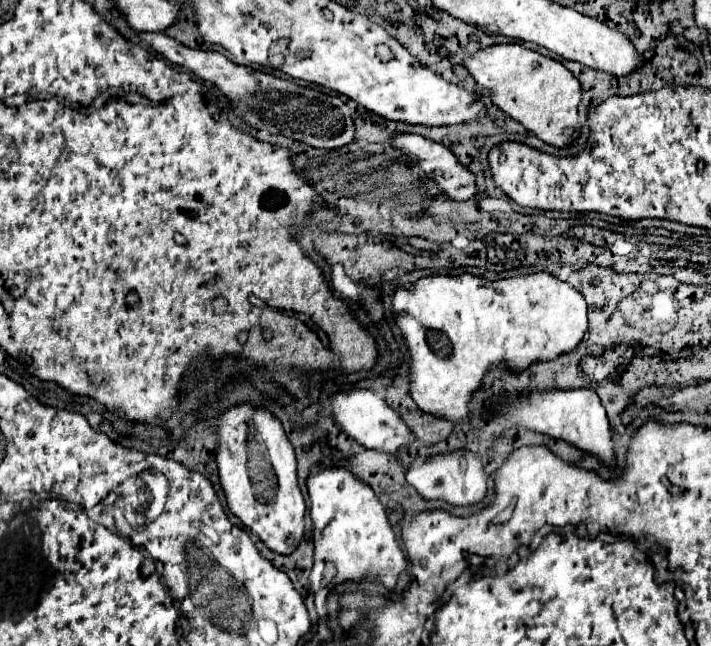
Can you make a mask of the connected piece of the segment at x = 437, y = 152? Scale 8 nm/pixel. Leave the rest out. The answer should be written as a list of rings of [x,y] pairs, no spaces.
[[[396,135],[392,139],[392,145],[396,149],[400,149],[404,155],[408,155],[412,161],[418,163],[418,167],[430,177],[434,179],[440,189],[452,197],[452,199],[472,199],[478,195],[478,187],[476,187],[476,175],[458,161],[458,157],[444,145],[432,141],[432,139],[426,139],[422,135]]]

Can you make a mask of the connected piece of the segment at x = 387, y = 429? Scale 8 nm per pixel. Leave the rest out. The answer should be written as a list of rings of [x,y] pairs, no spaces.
[[[366,389],[338,393],[338,395],[332,395],[332,407],[334,407],[334,419],[342,425],[342,429],[366,449],[378,449],[378,451],[394,455],[400,449],[410,447],[416,439],[416,435],[404,423],[400,413],[394,411],[392,407],[388,407],[384,397],[378,393],[372,393]]]

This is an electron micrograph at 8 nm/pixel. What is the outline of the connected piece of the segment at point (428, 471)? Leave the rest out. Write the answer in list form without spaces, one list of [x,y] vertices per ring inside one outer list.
[[[454,451],[448,455],[434,455],[432,459],[418,457],[406,471],[406,481],[426,499],[446,501],[456,507],[470,507],[482,503],[488,491],[488,477],[484,473],[482,461],[470,451]]]

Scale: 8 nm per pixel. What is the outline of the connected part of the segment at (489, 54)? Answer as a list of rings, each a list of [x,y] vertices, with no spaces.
[[[516,43],[486,47],[466,59],[464,65],[476,79],[476,83],[490,93],[494,105],[498,105],[514,121],[522,123],[544,143],[562,149],[578,141],[582,131],[578,117],[582,85],[560,61],[544,57]]]

